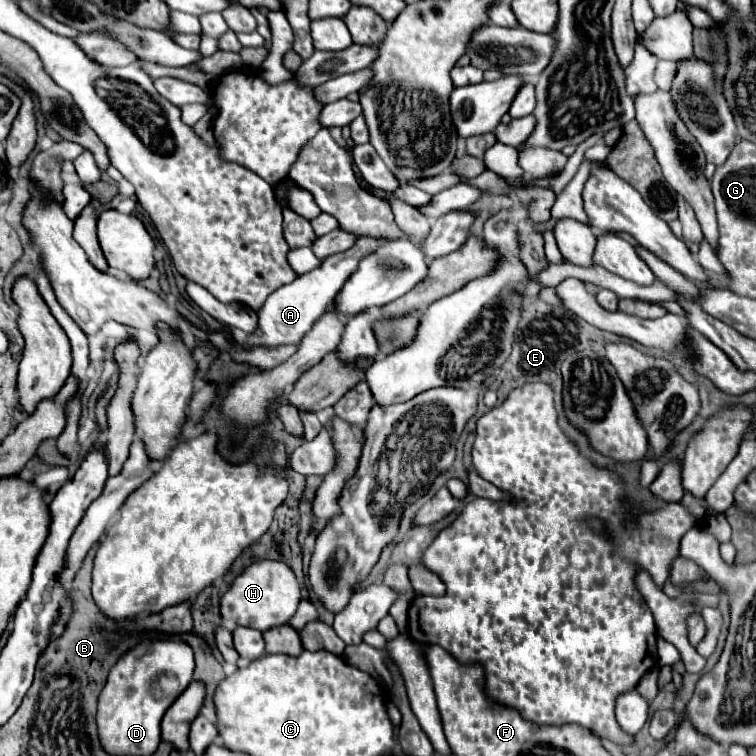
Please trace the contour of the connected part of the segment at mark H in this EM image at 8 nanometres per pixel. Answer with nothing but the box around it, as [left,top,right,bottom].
[219,560,301,631]

